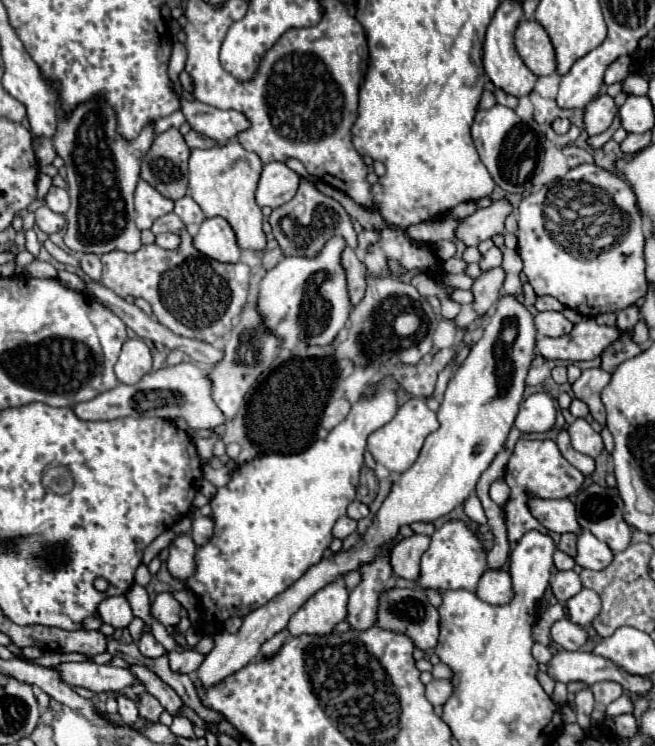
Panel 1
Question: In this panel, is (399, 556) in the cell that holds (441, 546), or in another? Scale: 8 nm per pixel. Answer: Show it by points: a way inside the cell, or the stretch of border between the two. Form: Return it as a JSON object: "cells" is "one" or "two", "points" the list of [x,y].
{"cells":"two","points":[[421,577],[422,558],[423,554],[428,550],[428,547],[430,546],[431,536]]}

